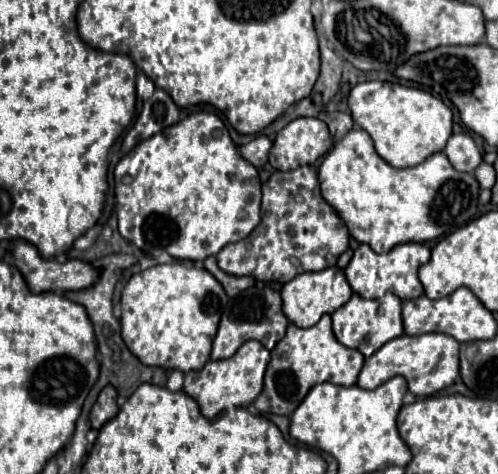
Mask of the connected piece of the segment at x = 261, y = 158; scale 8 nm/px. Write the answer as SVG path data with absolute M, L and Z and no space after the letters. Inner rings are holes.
M258 136L254 138L252 142L248 142L246 146L240 148L240 154L250 162L254 164L256 168L262 168L266 162L268 162L268 152L270 152L270 140L266 136Z

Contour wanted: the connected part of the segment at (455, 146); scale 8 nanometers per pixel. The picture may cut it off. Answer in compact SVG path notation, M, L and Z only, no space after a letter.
M452 134L444 148L444 154L460 172L474 172L482 164L482 154L468 134Z

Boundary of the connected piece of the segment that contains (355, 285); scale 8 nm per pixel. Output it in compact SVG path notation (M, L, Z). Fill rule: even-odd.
M406 242L394 246L388 254L376 254L366 244L360 244L354 250L350 264L346 266L344 274L348 284L356 294L362 298L382 298L386 292L396 294L400 300L412 300L424 294L424 288L418 280L418 266L430 258L430 248L418 242Z

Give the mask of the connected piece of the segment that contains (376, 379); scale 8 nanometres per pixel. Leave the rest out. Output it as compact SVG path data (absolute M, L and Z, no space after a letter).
M402 334L390 342L386 342L380 350L376 350L370 358L366 358L364 368L358 376L358 386L364 390L374 390L386 380L394 376L404 376L408 382L408 390L418 396L432 396L454 382L458 376L458 348L460 344L448 334L420 334L408 336Z

